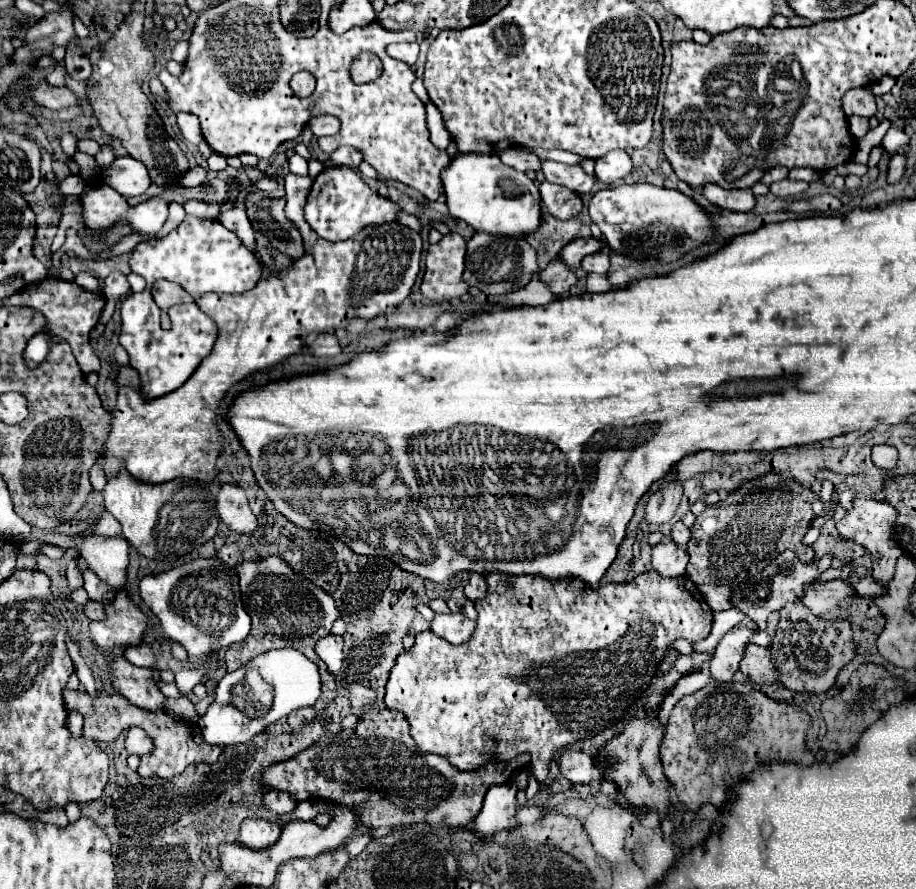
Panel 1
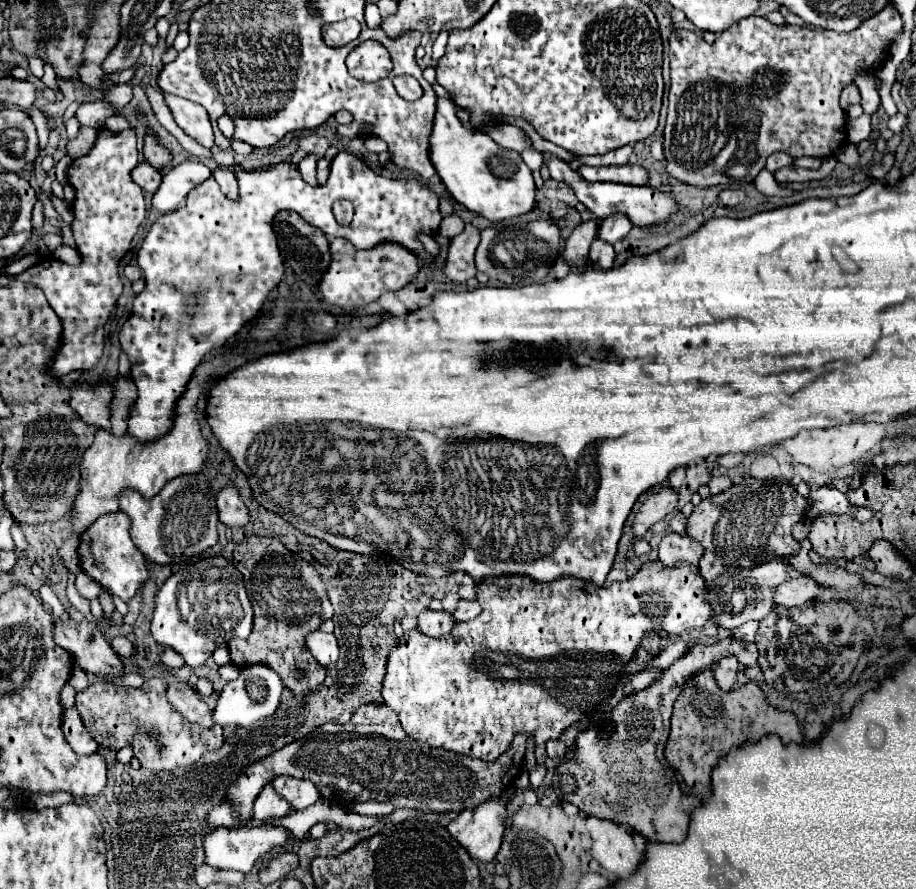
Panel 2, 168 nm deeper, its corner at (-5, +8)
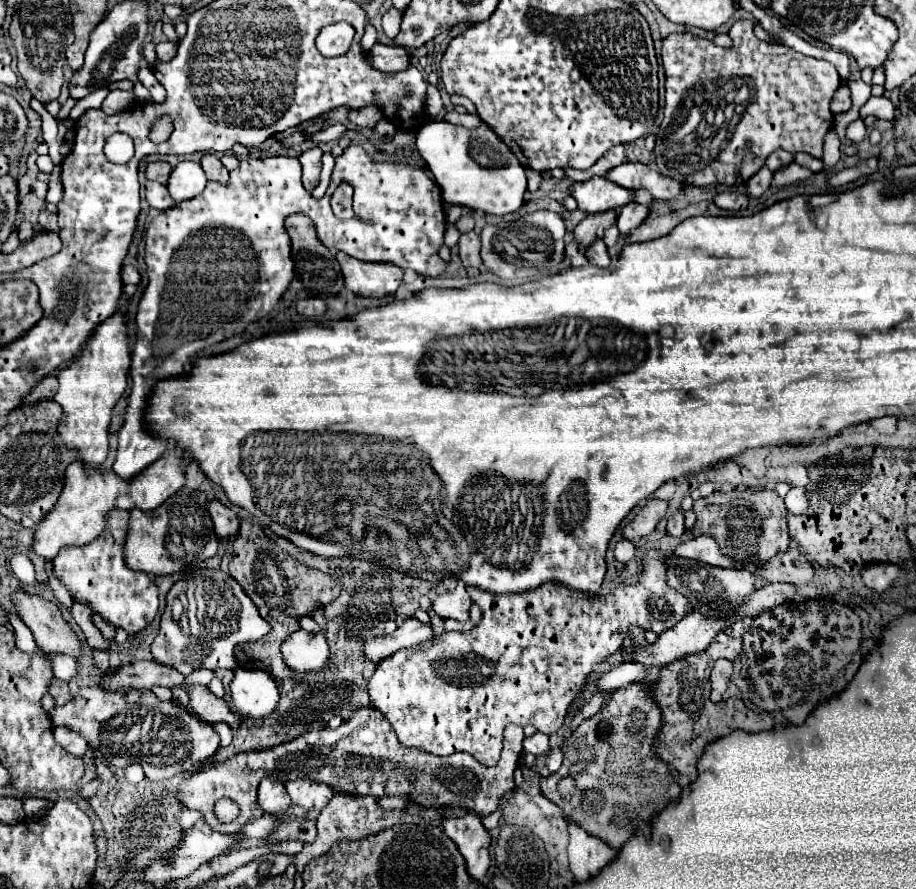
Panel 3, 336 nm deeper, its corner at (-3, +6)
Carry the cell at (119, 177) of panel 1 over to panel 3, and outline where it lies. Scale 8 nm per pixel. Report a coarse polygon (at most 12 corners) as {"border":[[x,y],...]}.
{"border":[[145,184],[145,198],[151,208],[169,210],[175,206],[167,186]]}

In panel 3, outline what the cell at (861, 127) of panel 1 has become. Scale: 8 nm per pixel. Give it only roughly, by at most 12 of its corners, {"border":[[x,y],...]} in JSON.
{"border":[[863,120],[851,122],[845,130],[849,142],[859,144],[865,136]]}

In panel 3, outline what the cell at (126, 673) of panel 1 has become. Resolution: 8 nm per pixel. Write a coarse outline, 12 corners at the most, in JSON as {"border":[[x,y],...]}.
{"border":[[21,588],[17,616],[47,654],[81,656],[81,642],[53,602]]}

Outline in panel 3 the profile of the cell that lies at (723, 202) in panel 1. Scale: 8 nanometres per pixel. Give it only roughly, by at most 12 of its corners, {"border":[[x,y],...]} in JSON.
{"border":[[721,192],[715,196],[719,208],[745,210],[747,194]]}

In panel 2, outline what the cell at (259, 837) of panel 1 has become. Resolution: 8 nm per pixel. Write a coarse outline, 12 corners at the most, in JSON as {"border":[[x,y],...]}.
{"border":[[267,784],[255,800],[253,822],[271,824],[287,816],[289,802]]}

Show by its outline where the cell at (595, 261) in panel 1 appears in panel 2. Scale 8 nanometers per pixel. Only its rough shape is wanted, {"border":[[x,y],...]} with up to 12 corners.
{"border":[[595,240],[589,260],[595,268],[609,270],[615,250],[603,240]]}

